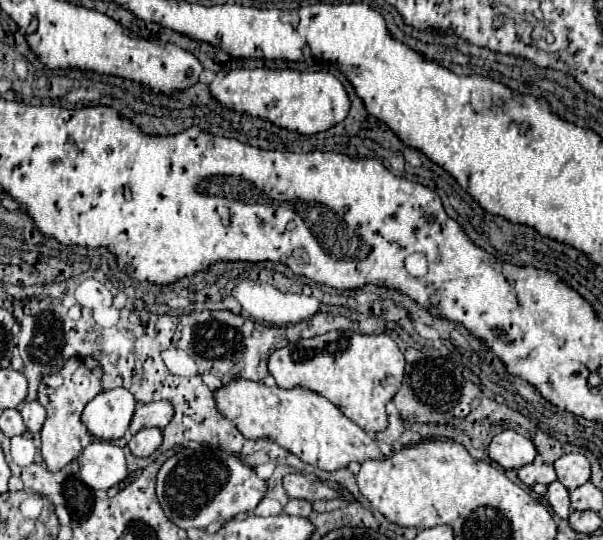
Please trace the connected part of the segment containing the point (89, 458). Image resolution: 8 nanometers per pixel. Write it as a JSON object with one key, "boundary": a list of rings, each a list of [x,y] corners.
{"boundary":[[[107,440],[91,442],[81,458],[81,480],[93,490],[109,490],[127,476],[123,450]]]}

